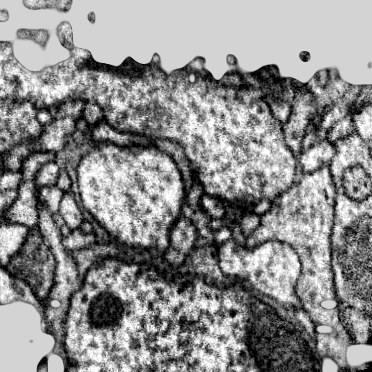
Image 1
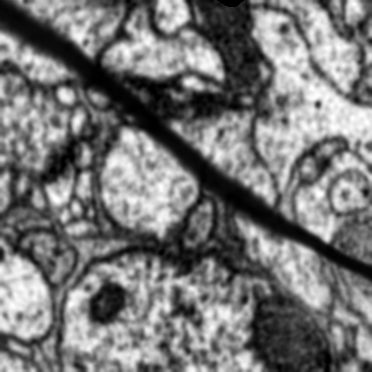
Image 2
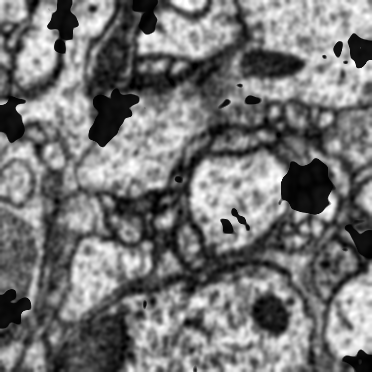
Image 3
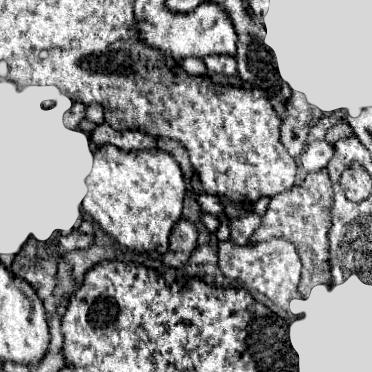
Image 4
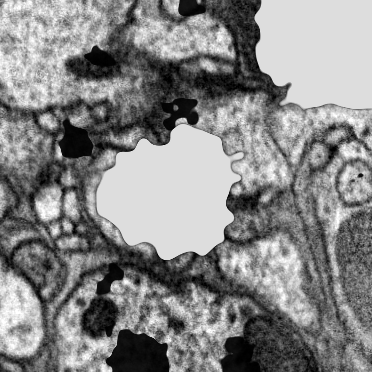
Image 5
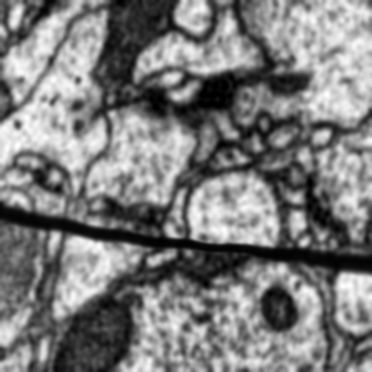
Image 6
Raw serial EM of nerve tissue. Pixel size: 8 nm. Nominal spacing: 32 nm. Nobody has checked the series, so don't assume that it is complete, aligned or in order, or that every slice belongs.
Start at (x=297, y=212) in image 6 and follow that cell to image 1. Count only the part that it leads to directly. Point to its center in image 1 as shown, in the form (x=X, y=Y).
(x=72, y=216)

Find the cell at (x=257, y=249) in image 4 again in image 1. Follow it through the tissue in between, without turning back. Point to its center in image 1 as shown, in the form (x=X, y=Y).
(x=273, y=269)

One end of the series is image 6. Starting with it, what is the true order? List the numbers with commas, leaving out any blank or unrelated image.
6, 2, 5, 3, 4, 1

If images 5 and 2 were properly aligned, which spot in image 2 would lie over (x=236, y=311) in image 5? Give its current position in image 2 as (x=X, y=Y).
(x=250, y=290)

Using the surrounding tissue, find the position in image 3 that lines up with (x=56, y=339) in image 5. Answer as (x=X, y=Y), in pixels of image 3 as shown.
(x=315, y=339)

